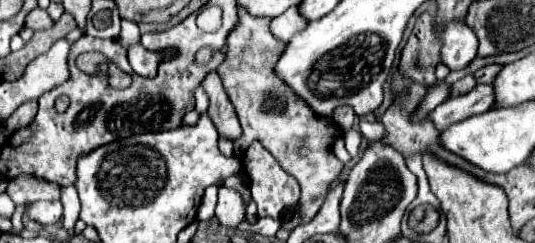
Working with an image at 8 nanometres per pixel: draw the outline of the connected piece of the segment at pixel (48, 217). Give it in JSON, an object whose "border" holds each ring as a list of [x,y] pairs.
{"border":[[[34,202],[30,208],[26,208],[28,216],[42,226],[56,224],[62,218],[62,204],[60,202]]]}

